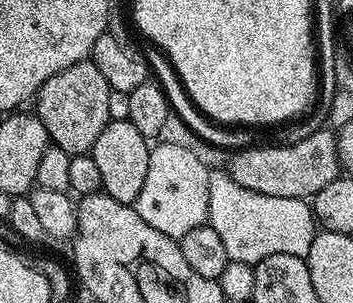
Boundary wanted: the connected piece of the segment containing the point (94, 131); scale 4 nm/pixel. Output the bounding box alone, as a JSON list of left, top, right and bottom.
[34,59,112,156]

